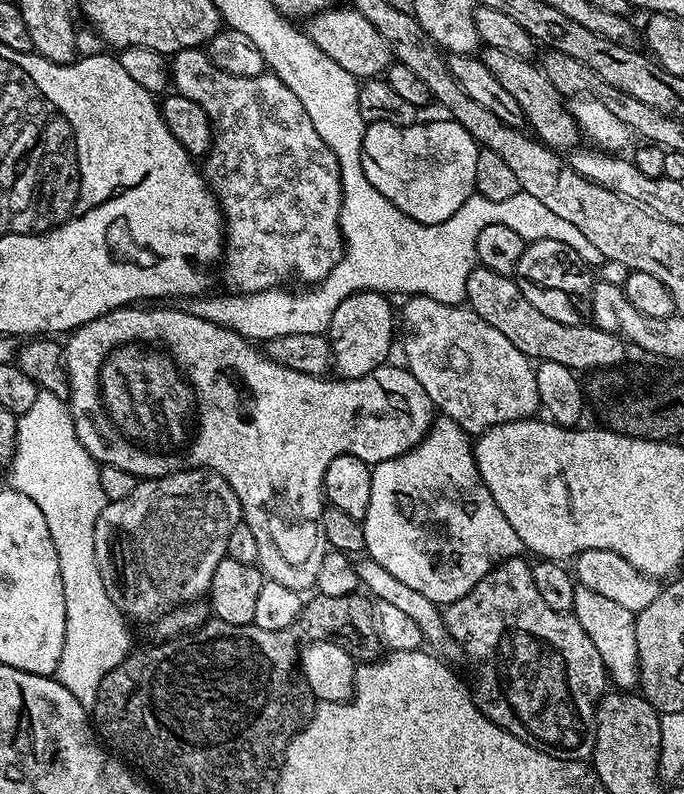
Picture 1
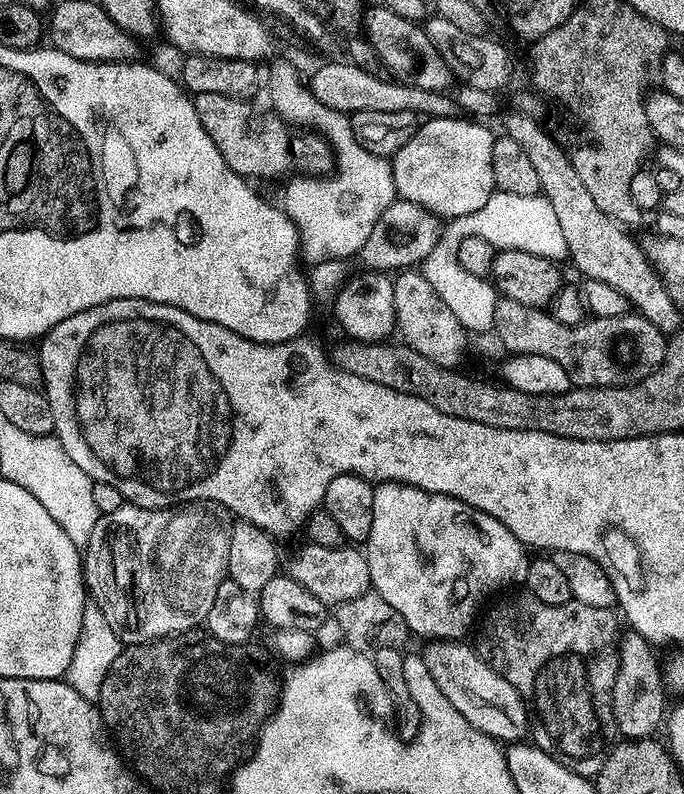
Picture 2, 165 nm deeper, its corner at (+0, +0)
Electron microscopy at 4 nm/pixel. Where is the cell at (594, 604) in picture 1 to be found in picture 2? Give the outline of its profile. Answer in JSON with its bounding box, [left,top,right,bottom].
[612,630,666,739]

